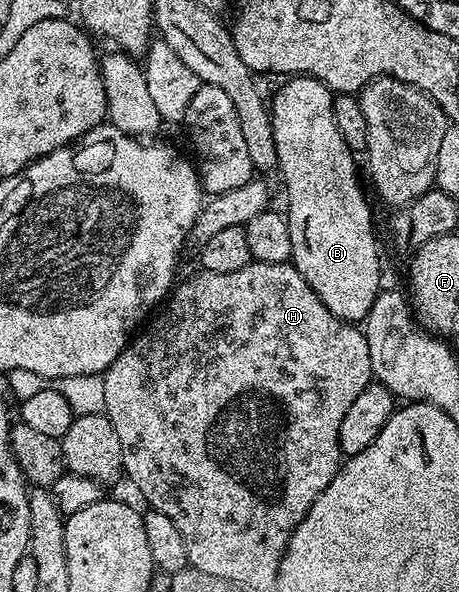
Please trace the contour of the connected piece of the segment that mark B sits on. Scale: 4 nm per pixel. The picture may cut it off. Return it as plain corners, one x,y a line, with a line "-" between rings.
292,76
273,98
270,98
274,148
278,152
278,174
284,177
288,189
286,217
292,245
291,265
304,277
306,284
314,288
318,300
334,312
343,322
363,323
374,300
380,295
380,250
376,247
376,234
372,231
372,210
368,198
360,187
356,175
353,151
349,150
338,124
334,120
333,91
317,78

